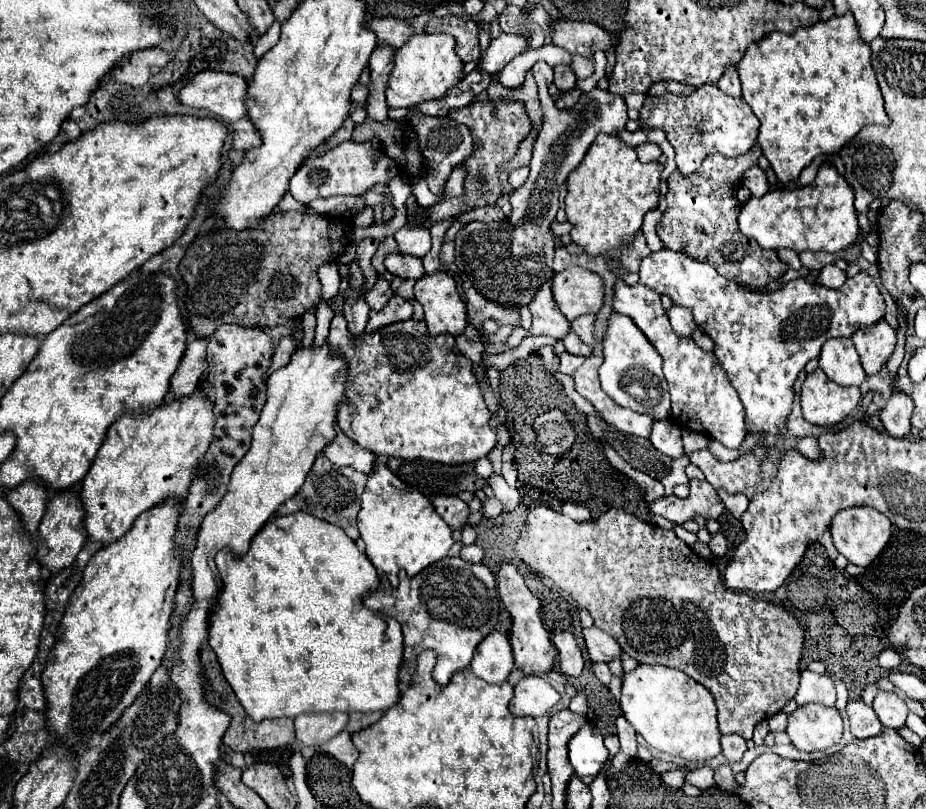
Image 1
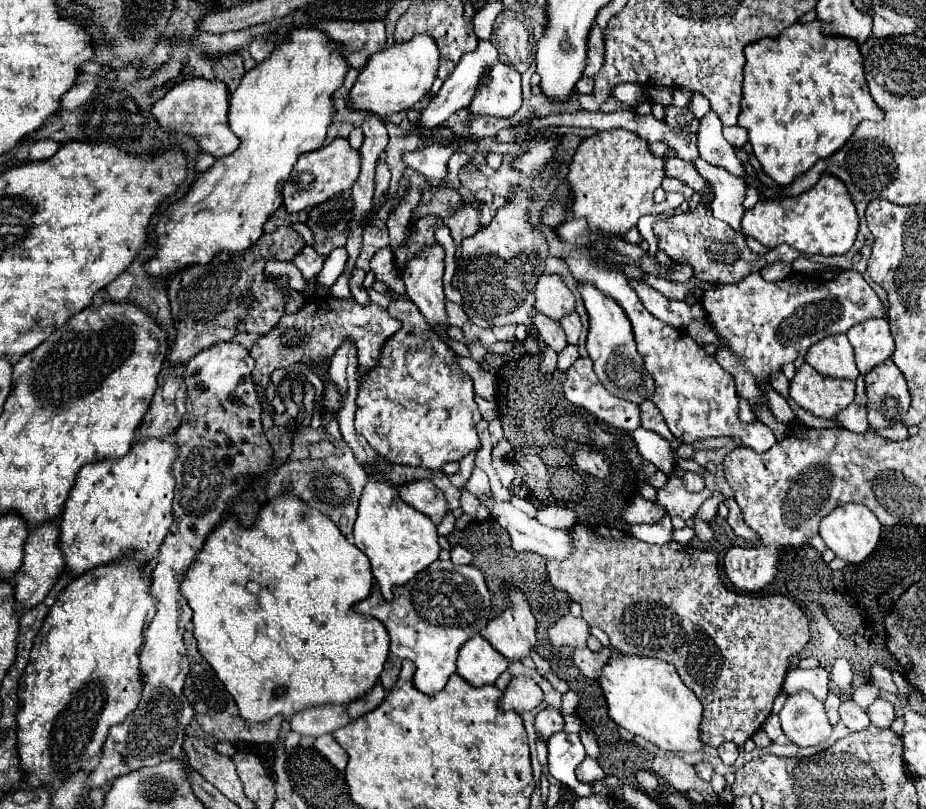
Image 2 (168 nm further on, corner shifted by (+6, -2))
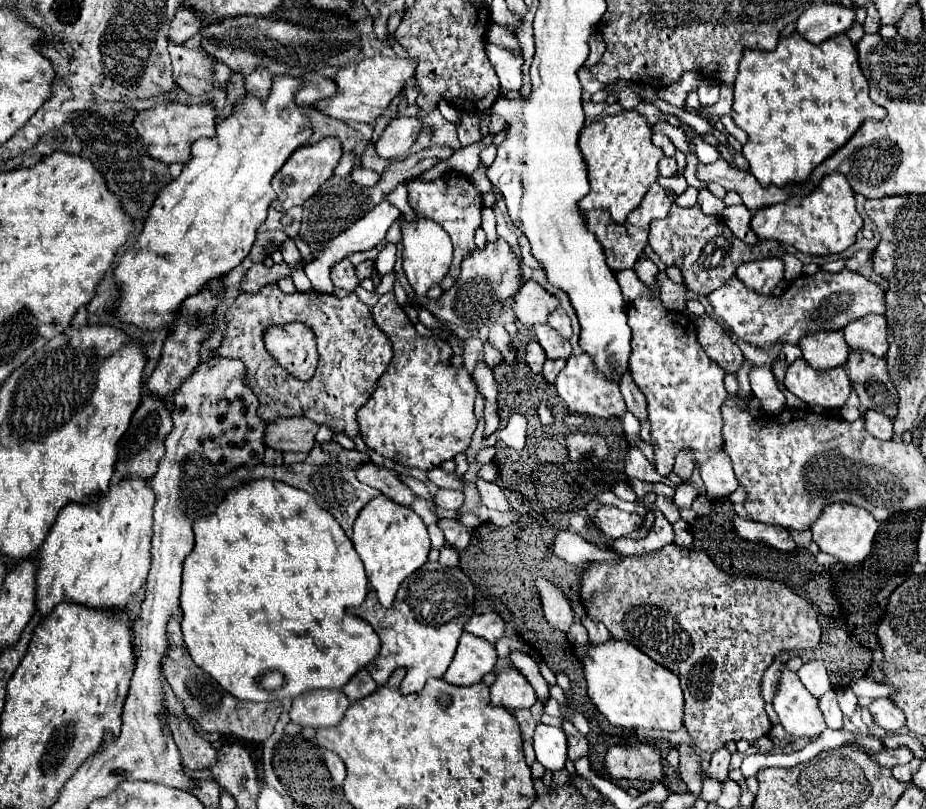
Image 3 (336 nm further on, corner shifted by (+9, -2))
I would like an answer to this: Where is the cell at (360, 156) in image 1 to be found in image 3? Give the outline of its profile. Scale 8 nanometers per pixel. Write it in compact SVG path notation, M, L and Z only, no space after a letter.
M335 136L323 138L317 144L305 144L297 148L271 180L271 186L277 194L277 198L271 202L271 208L275 208L277 212L287 212L293 206L301 206L311 194L315 194L315 190L319 190L319 186L325 180L333 176L333 168L337 166L339 158L341 158L341 142Z

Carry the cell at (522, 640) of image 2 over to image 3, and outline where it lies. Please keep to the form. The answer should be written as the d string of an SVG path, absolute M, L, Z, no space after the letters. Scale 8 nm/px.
M487 612L487 614L475 614L475 616L471 616L465 622L463 630L469 632L469 634L473 634L473 636L485 638L491 644L495 644L495 640L505 634L503 632L503 620L499 618L497 612Z

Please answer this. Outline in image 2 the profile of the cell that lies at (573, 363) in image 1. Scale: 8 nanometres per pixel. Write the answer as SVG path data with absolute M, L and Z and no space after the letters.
M544 348L544 350L542 350L540 372L542 372L542 374L552 374L552 372L558 370L556 366L558 366L558 354L556 354L554 350L550 350L550 348Z

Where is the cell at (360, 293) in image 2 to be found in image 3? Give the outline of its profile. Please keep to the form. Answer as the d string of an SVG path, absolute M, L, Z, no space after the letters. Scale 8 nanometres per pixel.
M347 258L339 260L331 268L331 280L333 280L335 288L345 288L347 292L353 292L359 286L359 280L355 278L355 268Z

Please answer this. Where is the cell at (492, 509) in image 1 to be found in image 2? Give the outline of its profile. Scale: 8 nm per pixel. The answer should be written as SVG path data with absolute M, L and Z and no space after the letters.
M462 492L460 502L462 502L462 510L464 510L466 514L470 514L472 518L476 518L476 510L478 510L478 506L480 506L480 500L478 500L474 494L470 494L470 492Z

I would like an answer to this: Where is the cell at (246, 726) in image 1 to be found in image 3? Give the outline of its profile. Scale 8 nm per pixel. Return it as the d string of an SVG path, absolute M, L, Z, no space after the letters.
M177 610L167 622L167 652L163 660L163 674L171 684L177 698L183 702L187 716L191 716L205 732L233 734L245 740L263 742L273 734L273 726L281 716L281 704L273 702L243 702L223 690L205 670L201 670L189 656L181 634L181 610Z

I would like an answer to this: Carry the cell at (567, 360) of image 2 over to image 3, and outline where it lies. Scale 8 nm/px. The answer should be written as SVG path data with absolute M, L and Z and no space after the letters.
M545 360L545 366L543 366L543 378L553 384L557 374L565 368L565 360Z

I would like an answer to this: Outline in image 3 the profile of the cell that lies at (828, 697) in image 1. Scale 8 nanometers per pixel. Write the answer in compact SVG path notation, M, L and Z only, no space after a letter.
M811 660L811 662L805 662L801 668L799 668L799 678L801 682L805 684L805 688L815 696L815 698L821 698L825 692L831 690L831 680L827 676L827 668L821 660Z

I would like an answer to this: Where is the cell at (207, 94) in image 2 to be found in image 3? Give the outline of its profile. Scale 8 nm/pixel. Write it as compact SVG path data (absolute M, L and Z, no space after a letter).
M211 102L207 104L155 104L149 110L143 110L135 116L131 126L137 130L137 136L153 160L163 164L173 162L189 162L191 158L191 144L197 138L211 138L215 136L215 108Z

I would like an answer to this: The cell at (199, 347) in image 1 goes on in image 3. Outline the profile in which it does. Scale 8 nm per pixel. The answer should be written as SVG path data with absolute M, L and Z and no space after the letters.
M149 394L143 396L139 408L135 410L131 424L127 428L127 432L123 434L123 438L117 444L117 462L115 462L115 474L111 478L111 484L117 484L123 478L143 478L143 480L151 480L157 474L157 464L165 454L165 438L171 432L173 422L169 418L169 408L163 406L163 402L159 402L157 398L151 398Z

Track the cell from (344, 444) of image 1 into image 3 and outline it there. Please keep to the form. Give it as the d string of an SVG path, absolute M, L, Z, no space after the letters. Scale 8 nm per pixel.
M277 418L267 422L263 442L281 452L309 452L319 426L309 418Z

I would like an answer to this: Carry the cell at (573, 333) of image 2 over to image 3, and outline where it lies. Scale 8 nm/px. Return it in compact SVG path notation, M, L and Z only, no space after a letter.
M557 306L557 308L549 314L547 324L549 324L551 328L555 328L563 338L569 338L569 336L571 336L571 322L569 322L569 318L567 318L567 314L565 314L565 310L563 310L561 306Z

